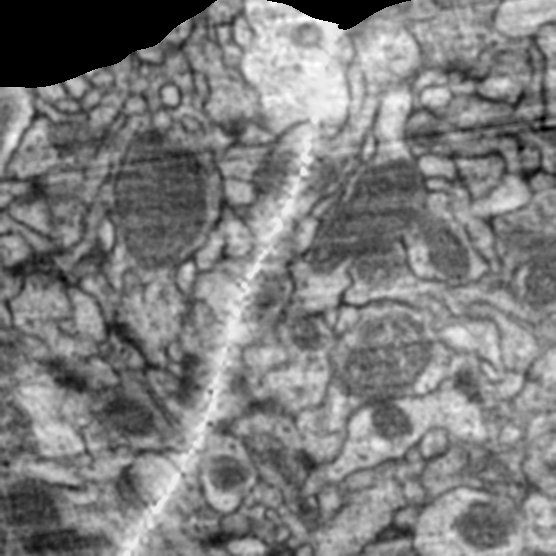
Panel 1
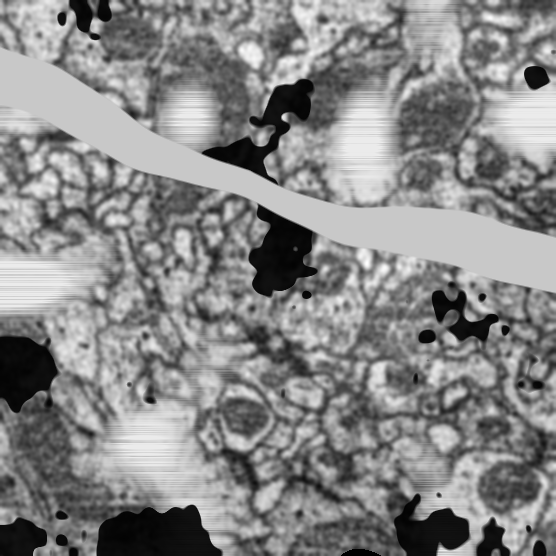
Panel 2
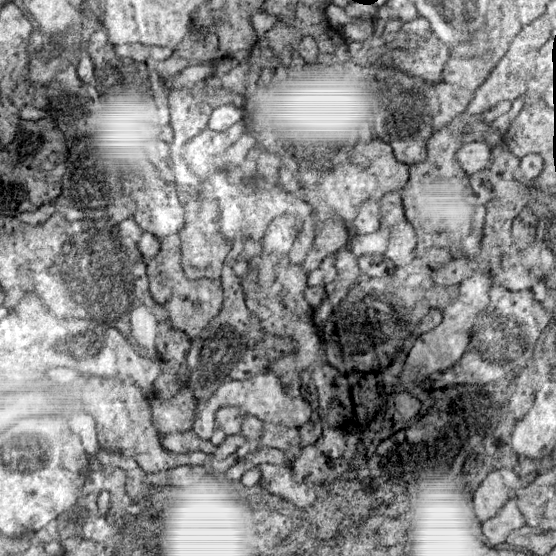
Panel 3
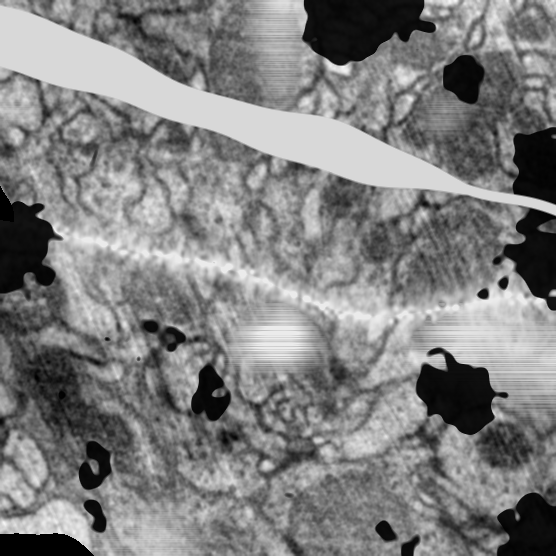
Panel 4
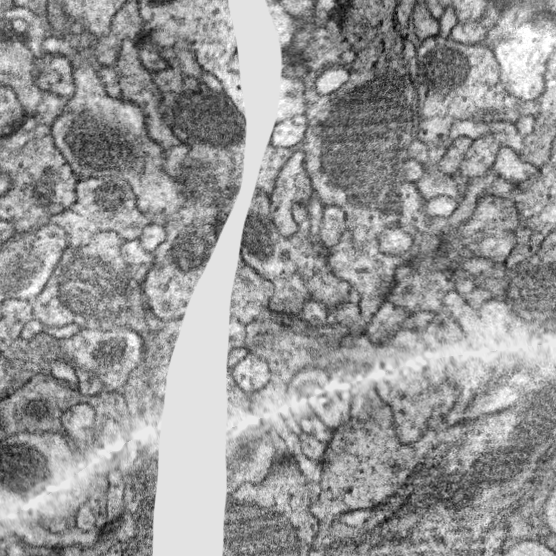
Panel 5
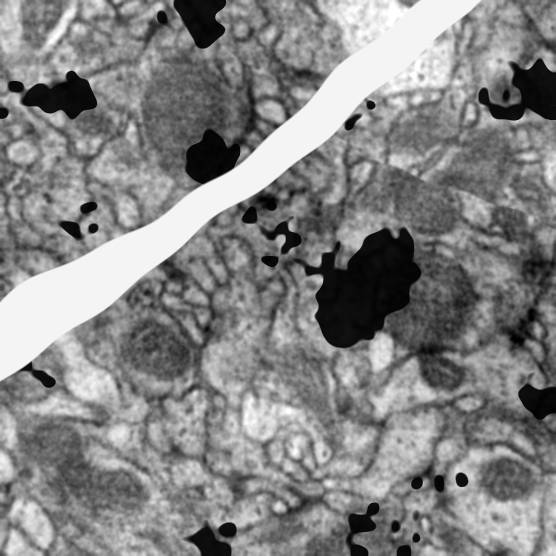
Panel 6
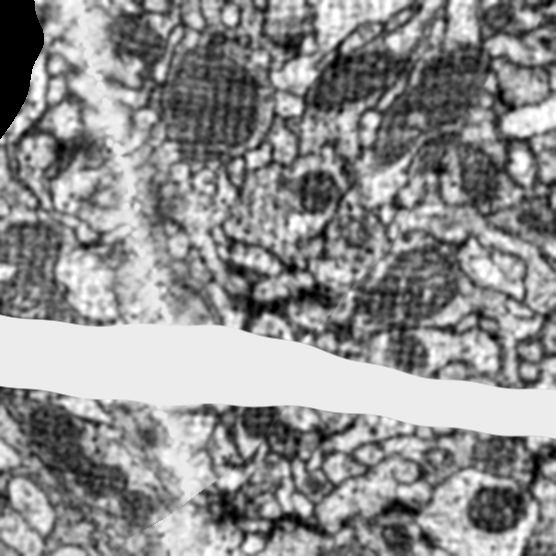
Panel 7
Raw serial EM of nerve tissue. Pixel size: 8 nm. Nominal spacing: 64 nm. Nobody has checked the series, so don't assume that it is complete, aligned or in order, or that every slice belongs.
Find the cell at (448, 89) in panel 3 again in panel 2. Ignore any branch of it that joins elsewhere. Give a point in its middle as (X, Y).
(68, 165)

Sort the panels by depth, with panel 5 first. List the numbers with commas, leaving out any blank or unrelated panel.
5, 2, 7, 1, 4, 6, 3

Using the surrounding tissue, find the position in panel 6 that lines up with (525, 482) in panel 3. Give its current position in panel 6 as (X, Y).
(0, 511)

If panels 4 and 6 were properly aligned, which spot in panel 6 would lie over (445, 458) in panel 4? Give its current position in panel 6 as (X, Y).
(455, 497)

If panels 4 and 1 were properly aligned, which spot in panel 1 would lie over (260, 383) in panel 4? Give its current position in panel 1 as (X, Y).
(229, 490)

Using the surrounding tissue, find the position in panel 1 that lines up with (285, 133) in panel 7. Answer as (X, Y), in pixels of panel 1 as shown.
(234, 224)

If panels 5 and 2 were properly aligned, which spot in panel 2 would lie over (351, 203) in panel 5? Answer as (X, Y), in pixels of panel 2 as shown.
(192, 211)

